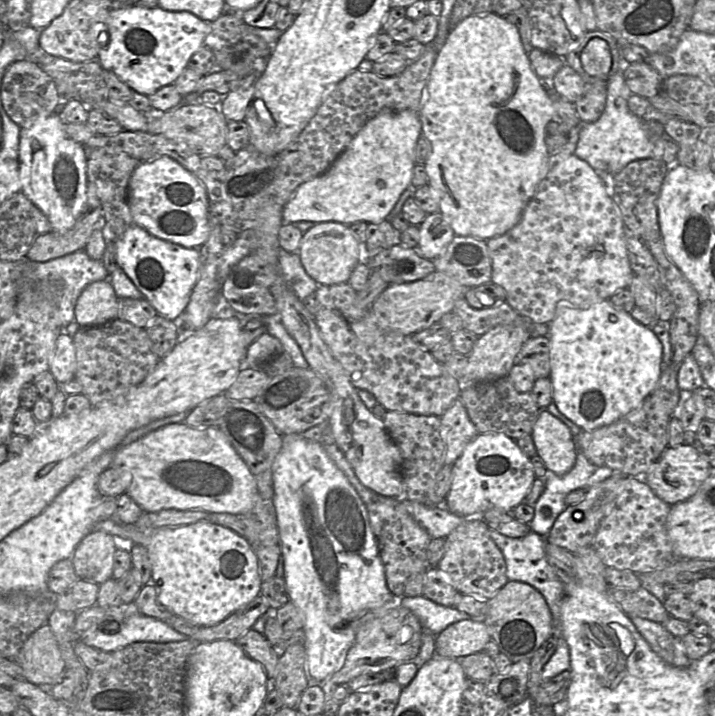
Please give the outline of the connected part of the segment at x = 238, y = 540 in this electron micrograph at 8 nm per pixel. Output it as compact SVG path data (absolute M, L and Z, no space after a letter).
M107 519L96 524L94 530L116 535L143 546L148 552L151 563L150 579L154 582L159 602L173 615L198 627L210 627L220 623L260 594L262 582L257 556L245 538L221 525L210 521L197 521L174 528L139 530L134 524Z

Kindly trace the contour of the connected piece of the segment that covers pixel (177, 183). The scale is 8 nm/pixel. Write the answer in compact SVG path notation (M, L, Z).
M169 156L141 161L128 184L128 204L133 223L151 235L187 248L201 247L209 236L209 200L200 181Z

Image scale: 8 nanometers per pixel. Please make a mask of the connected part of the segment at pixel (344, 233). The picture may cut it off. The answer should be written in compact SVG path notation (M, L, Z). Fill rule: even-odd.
M321 222L303 233L298 255L305 271L318 285L347 283L360 262L360 243L349 226L338 222Z

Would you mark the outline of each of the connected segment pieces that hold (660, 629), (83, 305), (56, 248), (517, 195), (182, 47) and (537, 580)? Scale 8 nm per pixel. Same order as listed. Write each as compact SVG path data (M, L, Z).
M636 616L630 619L651 649L663 661L674 667L687 667L692 662L681 637L674 636L661 623Z
M109 279L95 281L81 292L75 305L80 327L102 326L117 318L118 297Z
M86 202L85 211L70 230L63 234L56 232L38 234L26 255L26 259L46 262L83 250L92 231L96 228L103 229L104 225L105 218L101 205L88 207Z
M493 12L468 16L450 30L444 45L437 54L427 83L422 90L418 116L422 126L422 135L431 144L430 154L423 164L429 178L428 185L436 193L440 207L439 212L444 215L456 236L475 237L487 241L506 233L519 222L525 207L547 172L550 156L545 143L546 125L550 121L561 121L556 113L552 95L547 91L541 80L550 81L564 65L563 58L536 48L527 54L523 49L516 26L509 23L504 16L499 16Z
M159 6L111 9L108 44L99 51L95 61L103 69L113 72L133 91L149 96L176 81L191 56L205 46L211 23L188 11L167 11Z
M491 528L488 529L488 534L503 554L508 581L527 583L537 589L545 598L551 614L556 618L559 626L560 610L564 597L565 585L561 582L548 562L545 552L545 538L532 530L527 535L520 538L505 536Z

